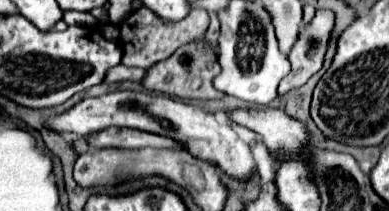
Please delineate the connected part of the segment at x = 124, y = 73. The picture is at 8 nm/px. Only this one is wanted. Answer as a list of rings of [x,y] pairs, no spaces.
[[[117,64],[113,66],[113,70],[109,70],[109,74],[105,74],[105,84],[115,84],[115,82],[123,82],[123,80],[141,80],[143,78],[143,70],[141,68],[125,68],[125,64]]]

